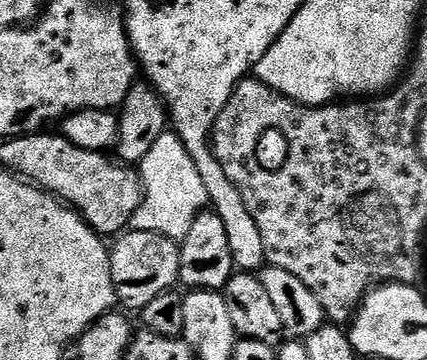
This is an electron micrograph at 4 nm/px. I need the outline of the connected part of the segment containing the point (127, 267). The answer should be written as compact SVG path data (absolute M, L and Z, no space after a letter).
M126 230L112 244L109 252L111 281L115 285L117 303L140 312L159 293L174 290L181 277L181 249L178 240L169 239L154 231Z

